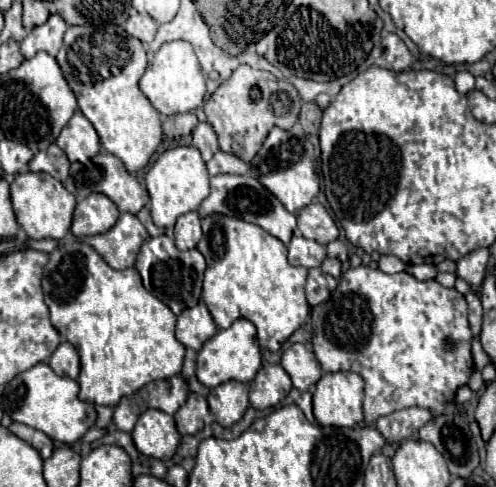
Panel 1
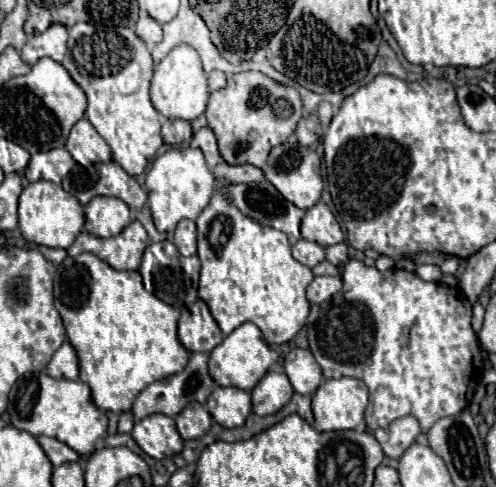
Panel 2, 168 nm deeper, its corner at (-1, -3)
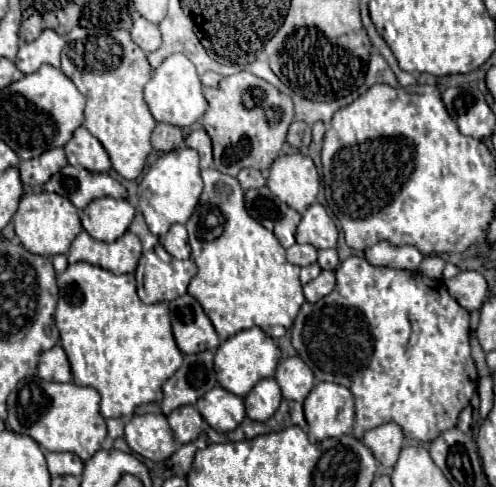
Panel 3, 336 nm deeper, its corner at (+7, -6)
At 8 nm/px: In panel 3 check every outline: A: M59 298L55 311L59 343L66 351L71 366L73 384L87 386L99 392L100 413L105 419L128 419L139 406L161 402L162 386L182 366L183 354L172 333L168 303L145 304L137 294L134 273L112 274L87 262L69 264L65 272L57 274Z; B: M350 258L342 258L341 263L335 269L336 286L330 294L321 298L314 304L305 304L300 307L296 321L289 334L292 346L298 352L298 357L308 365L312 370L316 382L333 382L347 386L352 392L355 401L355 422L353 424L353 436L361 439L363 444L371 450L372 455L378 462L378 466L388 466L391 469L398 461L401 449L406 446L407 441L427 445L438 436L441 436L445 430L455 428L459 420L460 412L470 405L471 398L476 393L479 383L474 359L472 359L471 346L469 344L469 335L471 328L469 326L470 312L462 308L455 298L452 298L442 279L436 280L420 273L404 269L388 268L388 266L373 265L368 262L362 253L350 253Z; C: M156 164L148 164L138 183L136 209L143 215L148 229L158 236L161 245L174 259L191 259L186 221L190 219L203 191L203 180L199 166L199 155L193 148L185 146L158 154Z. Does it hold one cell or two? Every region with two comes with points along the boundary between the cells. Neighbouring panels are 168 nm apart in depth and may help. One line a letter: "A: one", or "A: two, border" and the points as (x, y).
A: one
B: two, border (362, 438), (372, 427), (393, 421), (399, 426), (406, 441)
C: two, border (185, 224), (174, 223), (161, 240)

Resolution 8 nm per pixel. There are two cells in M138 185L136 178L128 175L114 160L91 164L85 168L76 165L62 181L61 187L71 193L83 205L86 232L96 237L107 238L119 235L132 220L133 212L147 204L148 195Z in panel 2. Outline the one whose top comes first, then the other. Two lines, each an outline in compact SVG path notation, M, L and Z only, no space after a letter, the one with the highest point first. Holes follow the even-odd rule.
M114 160L91 164L87 168L76 165L61 184L83 206L93 197L108 196L122 199L132 212L147 204L147 191L140 186L136 178L128 175Z
M93 197L83 210L83 230L101 238L119 235L134 220L130 207L116 197Z

